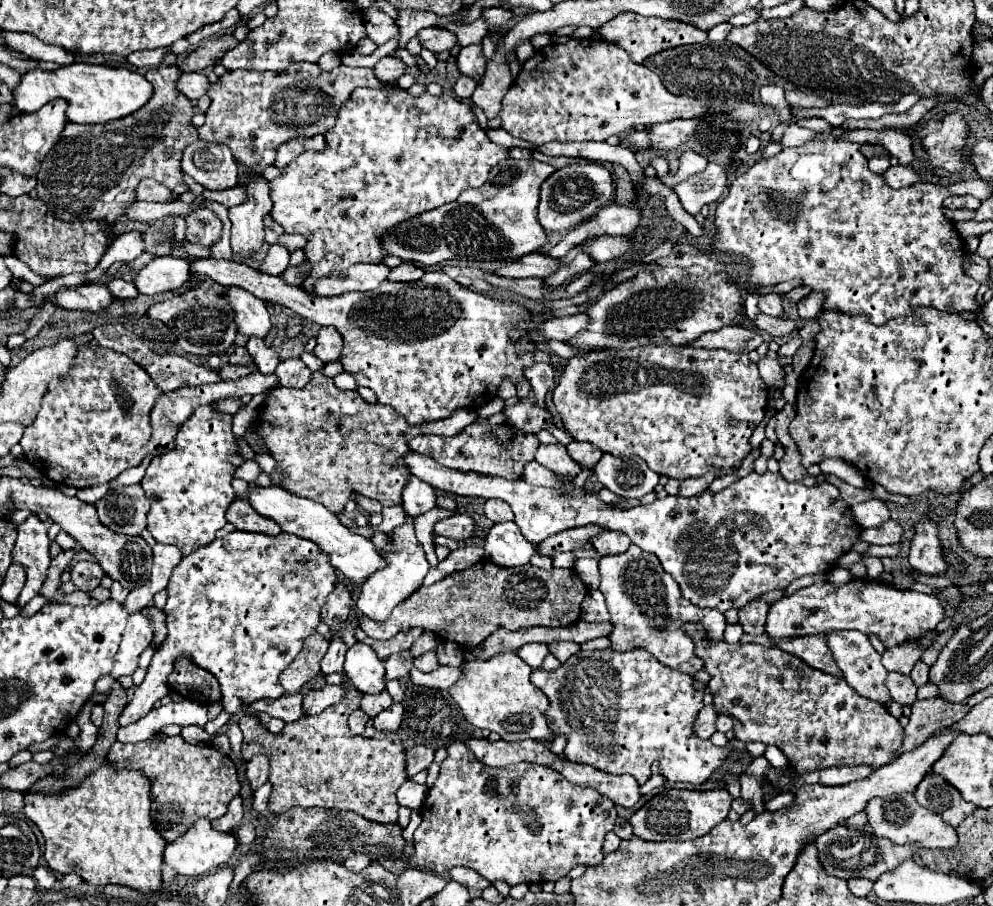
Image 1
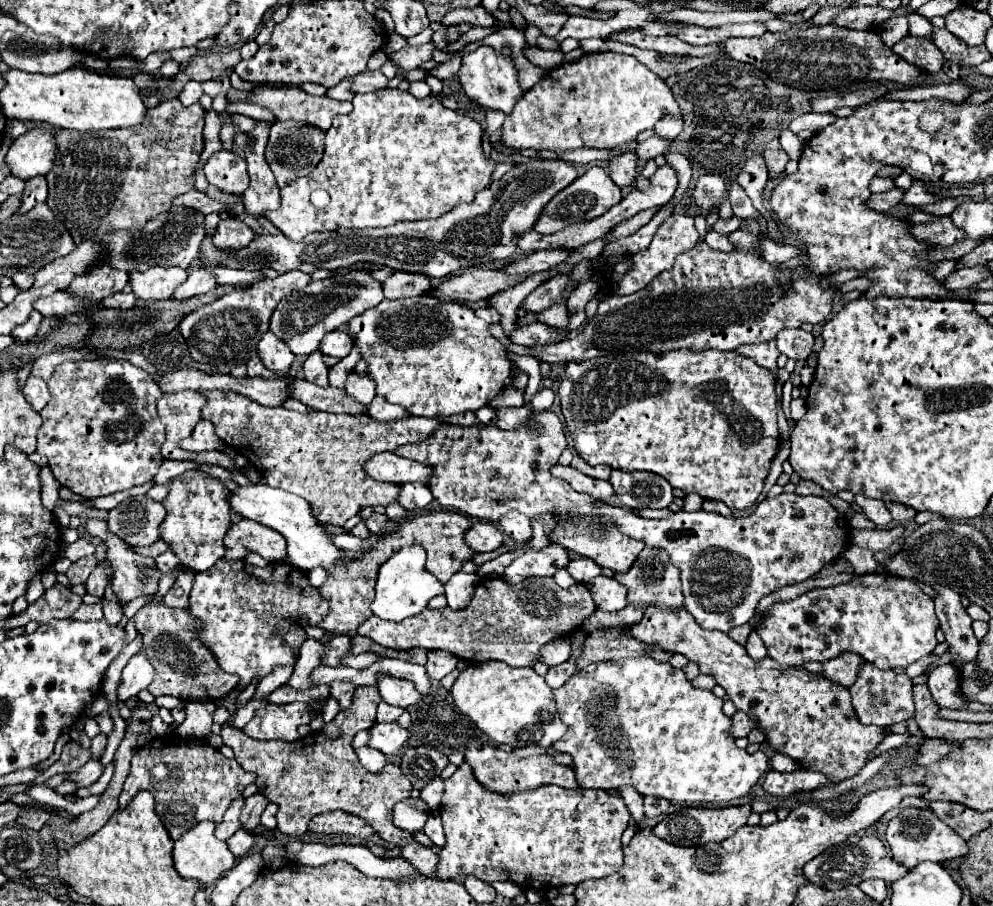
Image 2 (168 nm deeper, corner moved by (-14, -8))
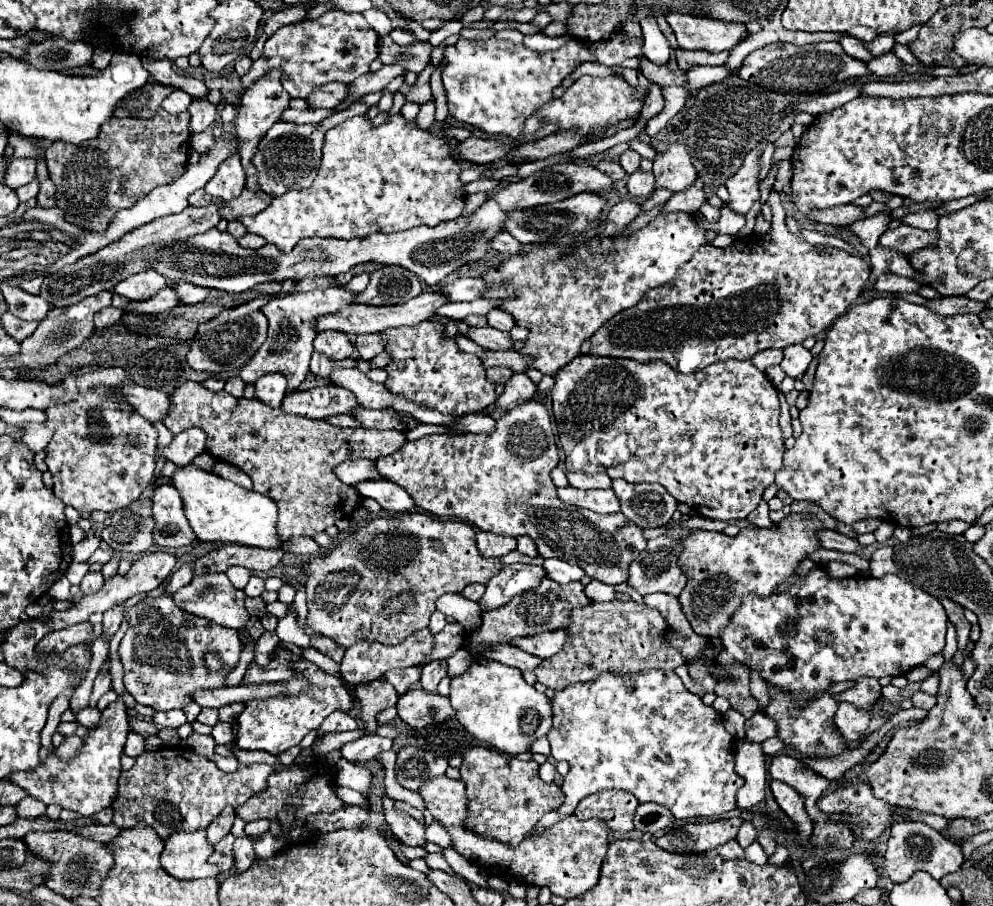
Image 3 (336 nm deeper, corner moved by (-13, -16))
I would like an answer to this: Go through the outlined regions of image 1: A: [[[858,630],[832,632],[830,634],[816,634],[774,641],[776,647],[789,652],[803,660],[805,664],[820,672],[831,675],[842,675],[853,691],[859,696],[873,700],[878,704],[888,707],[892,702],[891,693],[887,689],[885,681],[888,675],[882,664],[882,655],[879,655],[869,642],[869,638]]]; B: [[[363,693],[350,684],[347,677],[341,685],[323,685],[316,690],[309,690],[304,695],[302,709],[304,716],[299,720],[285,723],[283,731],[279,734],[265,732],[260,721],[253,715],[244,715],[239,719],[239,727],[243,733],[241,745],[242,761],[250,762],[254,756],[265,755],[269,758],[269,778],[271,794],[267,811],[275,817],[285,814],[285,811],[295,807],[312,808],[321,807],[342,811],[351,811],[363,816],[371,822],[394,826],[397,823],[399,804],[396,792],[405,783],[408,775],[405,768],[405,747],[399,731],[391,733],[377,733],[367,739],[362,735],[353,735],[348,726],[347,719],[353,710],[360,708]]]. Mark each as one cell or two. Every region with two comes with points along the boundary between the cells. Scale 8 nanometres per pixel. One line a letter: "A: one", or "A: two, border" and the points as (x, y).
A: two, border (826, 635), (825, 642), (842, 674)
B: two, border (339, 685), (343, 687), (344, 694), (338, 702), (329, 705), (316, 714), (304, 715)

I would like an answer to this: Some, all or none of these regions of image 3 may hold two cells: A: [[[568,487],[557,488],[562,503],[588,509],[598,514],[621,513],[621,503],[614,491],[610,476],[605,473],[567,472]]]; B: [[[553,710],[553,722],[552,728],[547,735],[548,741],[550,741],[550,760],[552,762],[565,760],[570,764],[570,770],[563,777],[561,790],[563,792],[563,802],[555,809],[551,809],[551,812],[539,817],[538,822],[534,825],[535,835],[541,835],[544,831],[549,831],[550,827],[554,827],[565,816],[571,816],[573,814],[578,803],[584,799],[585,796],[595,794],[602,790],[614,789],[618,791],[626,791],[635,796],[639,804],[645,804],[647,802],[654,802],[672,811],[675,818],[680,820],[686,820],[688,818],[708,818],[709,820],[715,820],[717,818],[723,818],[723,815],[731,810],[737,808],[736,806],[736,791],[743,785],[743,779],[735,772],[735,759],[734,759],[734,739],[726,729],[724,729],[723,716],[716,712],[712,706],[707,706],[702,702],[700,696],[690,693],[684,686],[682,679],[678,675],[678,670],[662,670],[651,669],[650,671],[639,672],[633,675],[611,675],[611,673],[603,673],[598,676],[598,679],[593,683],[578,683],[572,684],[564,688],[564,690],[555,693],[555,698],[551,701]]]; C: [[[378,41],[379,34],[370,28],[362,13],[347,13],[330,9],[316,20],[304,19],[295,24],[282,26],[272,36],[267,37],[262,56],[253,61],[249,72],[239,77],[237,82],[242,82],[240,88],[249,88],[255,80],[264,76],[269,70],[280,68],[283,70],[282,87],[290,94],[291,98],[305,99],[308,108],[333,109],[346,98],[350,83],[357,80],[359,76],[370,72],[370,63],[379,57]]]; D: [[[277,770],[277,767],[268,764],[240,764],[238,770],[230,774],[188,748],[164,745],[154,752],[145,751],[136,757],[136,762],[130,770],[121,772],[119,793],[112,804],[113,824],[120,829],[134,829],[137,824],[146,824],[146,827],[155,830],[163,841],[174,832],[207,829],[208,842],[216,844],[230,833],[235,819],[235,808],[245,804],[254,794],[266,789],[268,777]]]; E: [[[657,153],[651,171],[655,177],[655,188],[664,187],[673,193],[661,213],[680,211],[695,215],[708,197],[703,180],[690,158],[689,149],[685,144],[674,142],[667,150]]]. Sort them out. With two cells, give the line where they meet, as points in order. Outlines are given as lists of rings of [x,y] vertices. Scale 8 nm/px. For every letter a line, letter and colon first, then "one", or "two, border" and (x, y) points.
A: two, border (569, 486), (590, 488), (610, 489)
B: one
C: two, border (349, 84), (337, 81), (323, 83), (318, 85), (304, 98)
D: two, border (234, 809), (230, 806), (224, 807), (211, 820), (207, 829)
E: two, border (698, 177), (687, 187), (673, 193)

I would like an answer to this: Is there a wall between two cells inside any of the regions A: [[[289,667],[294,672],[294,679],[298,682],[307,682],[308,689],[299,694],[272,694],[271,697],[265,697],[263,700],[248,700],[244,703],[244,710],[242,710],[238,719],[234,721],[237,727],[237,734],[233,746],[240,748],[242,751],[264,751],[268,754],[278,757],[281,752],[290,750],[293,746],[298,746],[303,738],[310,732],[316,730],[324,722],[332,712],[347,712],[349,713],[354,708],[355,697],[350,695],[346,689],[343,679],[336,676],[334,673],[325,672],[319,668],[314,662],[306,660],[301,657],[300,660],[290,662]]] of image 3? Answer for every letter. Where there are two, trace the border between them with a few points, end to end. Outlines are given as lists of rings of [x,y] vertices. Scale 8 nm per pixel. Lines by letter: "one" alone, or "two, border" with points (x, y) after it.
A: one

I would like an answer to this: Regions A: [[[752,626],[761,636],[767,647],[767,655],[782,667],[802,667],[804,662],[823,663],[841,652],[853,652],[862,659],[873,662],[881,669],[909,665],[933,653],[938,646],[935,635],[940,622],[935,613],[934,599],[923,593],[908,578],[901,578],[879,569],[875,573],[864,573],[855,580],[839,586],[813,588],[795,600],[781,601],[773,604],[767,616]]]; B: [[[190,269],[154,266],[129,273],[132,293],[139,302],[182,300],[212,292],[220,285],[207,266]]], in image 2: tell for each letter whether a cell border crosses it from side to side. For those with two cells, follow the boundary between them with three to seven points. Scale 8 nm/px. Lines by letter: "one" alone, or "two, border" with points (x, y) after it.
A: one
B: two, border (188, 269), (186, 278), (174, 290), (174, 298)

